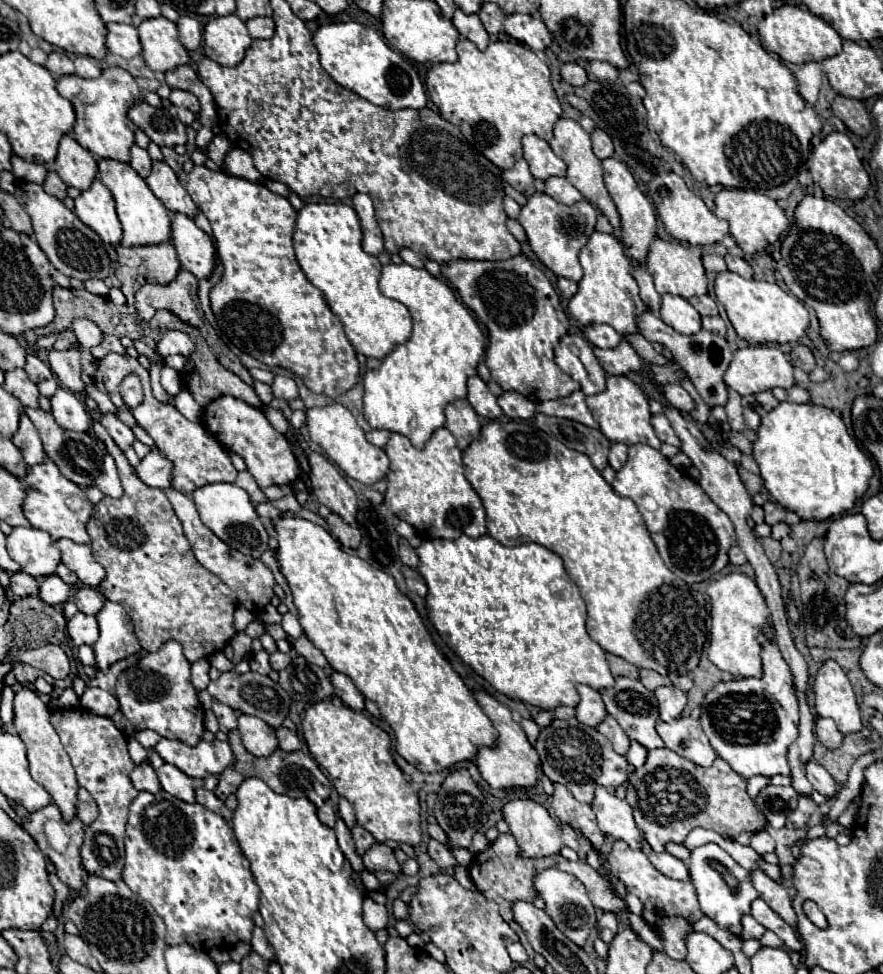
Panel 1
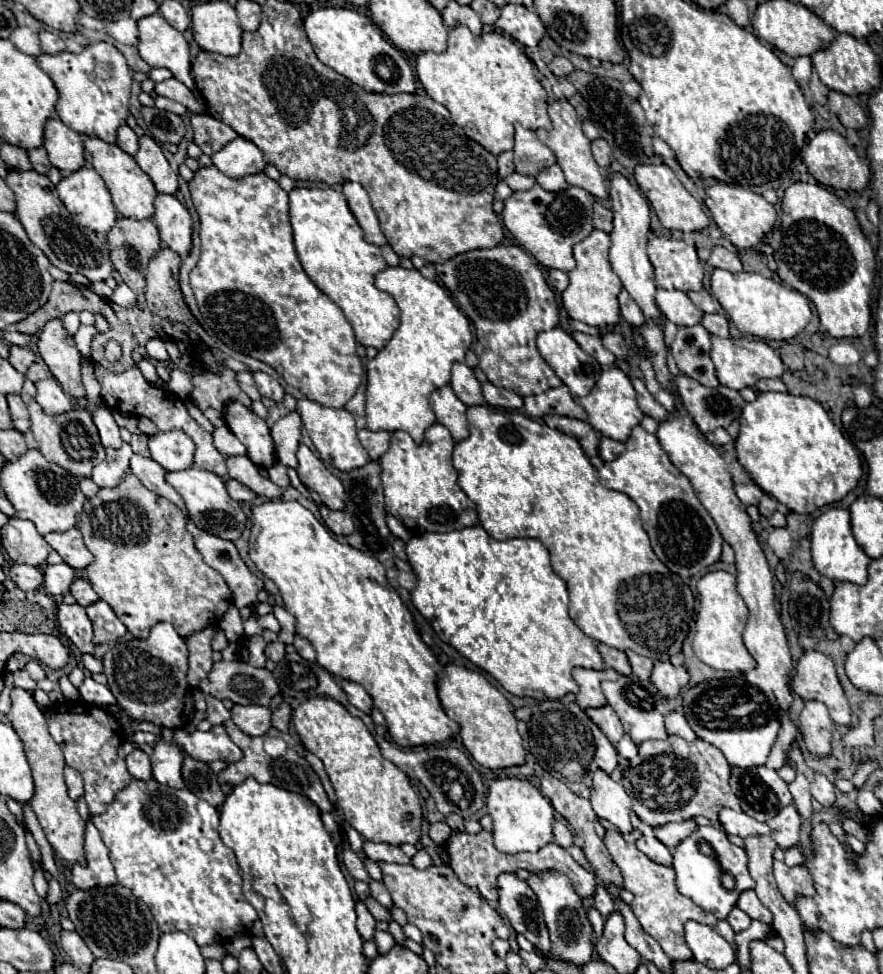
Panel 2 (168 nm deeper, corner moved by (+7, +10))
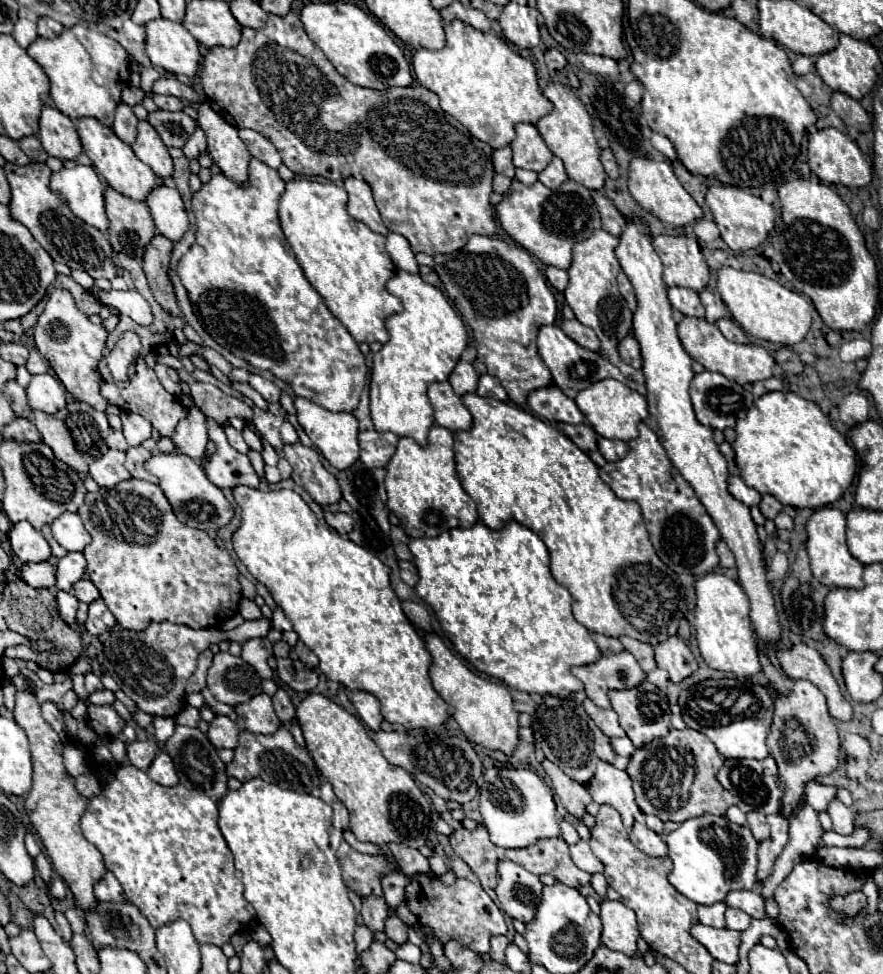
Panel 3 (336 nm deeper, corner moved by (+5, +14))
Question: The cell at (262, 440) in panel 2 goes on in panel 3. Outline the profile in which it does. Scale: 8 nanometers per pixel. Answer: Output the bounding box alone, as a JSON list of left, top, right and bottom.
[243,427,263,453]

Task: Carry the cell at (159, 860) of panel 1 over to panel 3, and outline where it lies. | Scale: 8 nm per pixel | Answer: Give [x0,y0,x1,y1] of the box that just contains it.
[81,765,255,947]

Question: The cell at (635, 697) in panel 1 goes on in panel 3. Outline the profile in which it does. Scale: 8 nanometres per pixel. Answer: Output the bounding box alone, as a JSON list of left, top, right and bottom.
[609,681,669,747]

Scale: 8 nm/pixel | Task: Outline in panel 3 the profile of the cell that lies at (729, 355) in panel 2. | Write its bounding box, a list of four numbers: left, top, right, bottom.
[677,317,775,385]

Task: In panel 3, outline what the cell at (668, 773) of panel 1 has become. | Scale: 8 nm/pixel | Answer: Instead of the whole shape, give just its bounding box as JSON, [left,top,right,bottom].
[627,729,735,823]

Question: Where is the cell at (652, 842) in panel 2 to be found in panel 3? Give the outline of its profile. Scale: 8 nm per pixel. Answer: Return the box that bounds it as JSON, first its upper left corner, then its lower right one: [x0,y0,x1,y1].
[631,823,667,857]

